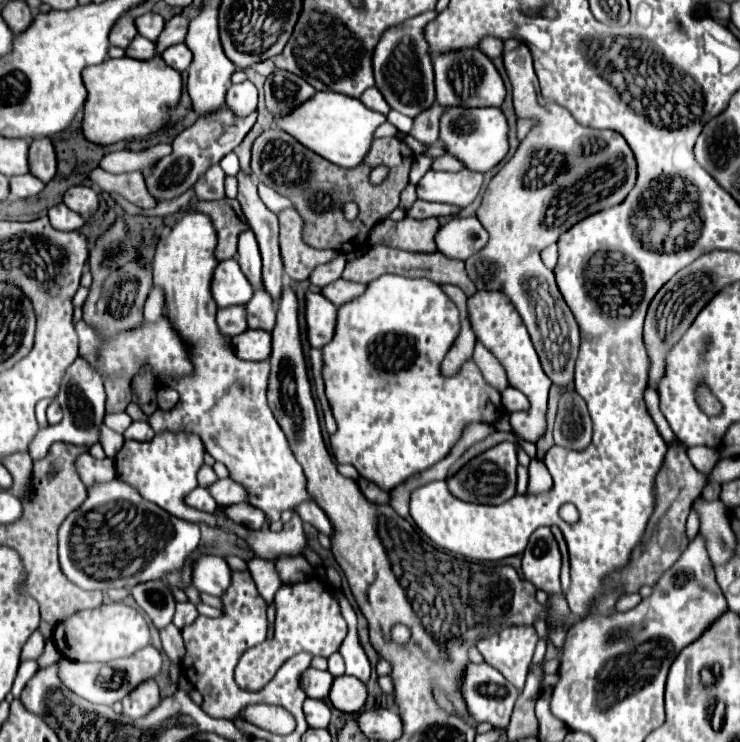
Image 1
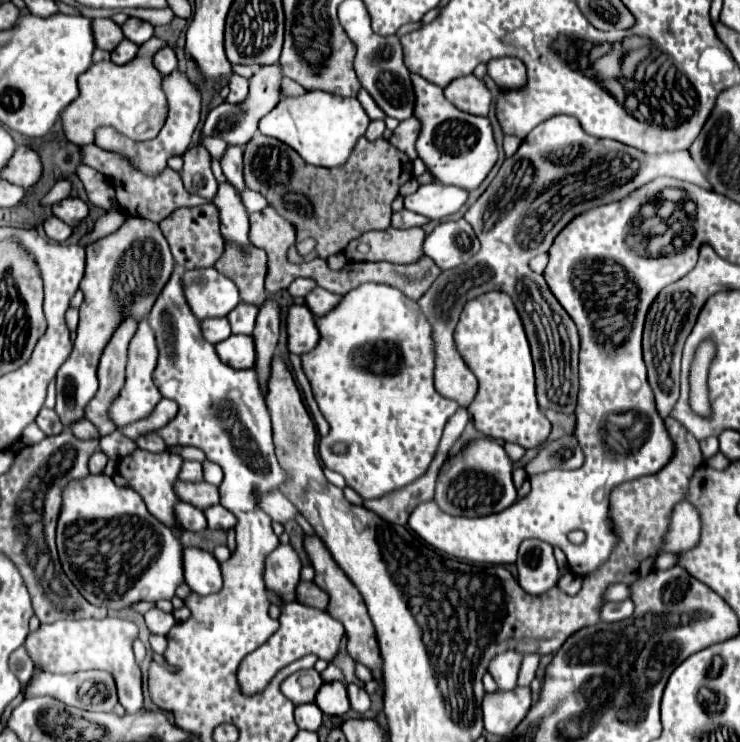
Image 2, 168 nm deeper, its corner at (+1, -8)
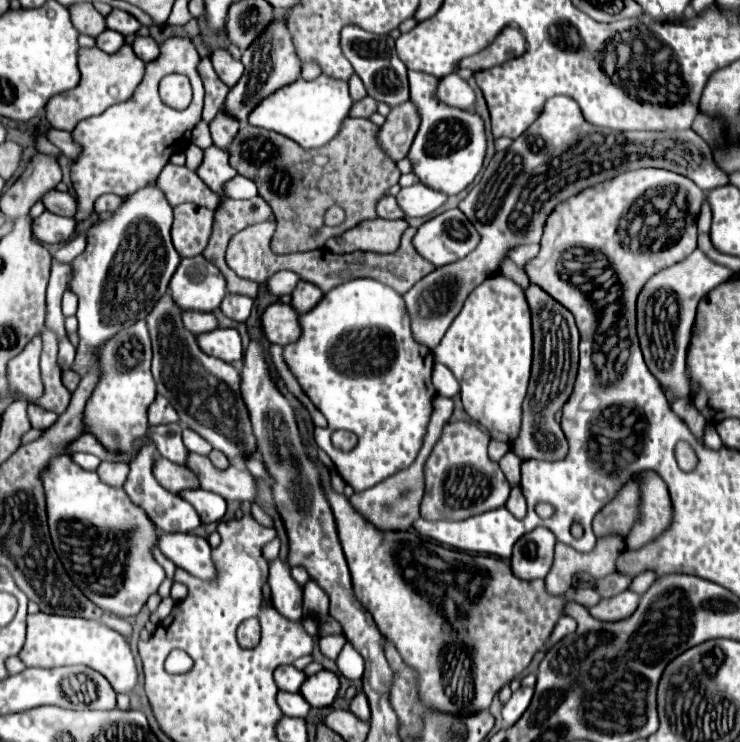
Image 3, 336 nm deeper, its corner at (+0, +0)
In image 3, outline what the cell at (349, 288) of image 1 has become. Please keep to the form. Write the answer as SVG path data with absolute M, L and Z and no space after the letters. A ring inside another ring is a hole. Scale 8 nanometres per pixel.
M300 280L300 284L296 286L296 292L292 292L292 306L296 306L300 314L304 314L304 312L310 312L322 300L322 296L324 292L316 284Z

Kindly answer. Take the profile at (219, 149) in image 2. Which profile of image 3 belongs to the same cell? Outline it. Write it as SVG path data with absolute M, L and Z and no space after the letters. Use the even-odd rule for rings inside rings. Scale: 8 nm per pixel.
M202 58L202 64L200 64L200 76L204 80L204 88L206 88L206 98L204 98L204 112L202 112L202 120L206 124L210 124L216 114L220 112L224 100L226 100L226 94L228 94L228 86L216 76L214 68L212 68L212 62L208 58Z

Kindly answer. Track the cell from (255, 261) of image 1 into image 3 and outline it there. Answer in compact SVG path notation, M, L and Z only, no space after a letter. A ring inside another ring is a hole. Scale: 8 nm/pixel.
M210 146L204 150L204 164L200 166L198 176L204 180L204 184L218 194L220 202L228 200L228 194L224 190L226 182L230 182L238 172L228 164L228 154L220 152L216 146Z

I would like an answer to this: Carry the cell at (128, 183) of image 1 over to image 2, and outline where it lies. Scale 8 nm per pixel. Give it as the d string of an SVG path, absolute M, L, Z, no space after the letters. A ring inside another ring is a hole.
M59 180L59 182L57 182L57 184L43 196L41 206L51 206L51 204L55 204L55 202L67 198L69 192L71 192L71 182L67 182L67 180Z

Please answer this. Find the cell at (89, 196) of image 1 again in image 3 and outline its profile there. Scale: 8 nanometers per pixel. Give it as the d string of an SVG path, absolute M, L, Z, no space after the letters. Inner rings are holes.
M50 190L48 194L44 194L44 206L48 212L54 212L58 216L74 218L74 214L76 214L76 200L68 192Z

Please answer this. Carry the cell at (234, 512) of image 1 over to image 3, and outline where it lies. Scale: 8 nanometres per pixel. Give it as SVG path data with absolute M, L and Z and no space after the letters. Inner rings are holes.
M198 488L196 492L180 492L180 496L184 496L196 508L196 512L200 512L202 524L218 522L226 512L226 500L208 490Z

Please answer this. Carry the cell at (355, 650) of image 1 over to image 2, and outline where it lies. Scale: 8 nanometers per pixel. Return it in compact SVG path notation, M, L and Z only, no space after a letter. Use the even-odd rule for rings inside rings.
M349 684L349 686L347 686L347 692L349 692L349 704L351 704L351 708L353 708L355 712L359 712L359 714L369 712L371 698L369 698L369 694L367 694L361 686Z

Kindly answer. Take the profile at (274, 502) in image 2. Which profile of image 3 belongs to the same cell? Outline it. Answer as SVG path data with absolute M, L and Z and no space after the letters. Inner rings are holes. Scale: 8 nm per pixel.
M190 454L188 468L200 476L200 486L204 490L220 494L224 500L248 500L254 502L258 496L256 478L250 474L248 468L228 466L226 470L218 470L206 456Z

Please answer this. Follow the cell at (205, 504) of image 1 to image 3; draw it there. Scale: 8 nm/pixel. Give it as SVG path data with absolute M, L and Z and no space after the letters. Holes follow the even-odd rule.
M148 438L148 446L144 446L144 450L140 450L140 454L130 462L130 472L128 472L128 478L124 482L124 490L128 492L128 496L136 504L140 504L148 512L148 516L152 516L152 522L156 524L156 528L160 532L190 532L190 530L196 530L200 526L198 512L184 498L168 492L166 488L162 488L158 484L158 480L150 472L152 466L154 466L152 464L152 456L156 456L156 446Z

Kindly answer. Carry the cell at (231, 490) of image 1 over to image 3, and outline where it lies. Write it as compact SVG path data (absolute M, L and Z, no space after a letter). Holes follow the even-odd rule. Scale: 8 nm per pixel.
M160 458L154 464L154 476L156 476L156 480L160 480L160 484L164 484L164 488L168 488L170 492L176 492L176 494L180 494L182 490L200 488L200 480L190 468L172 464L166 458Z

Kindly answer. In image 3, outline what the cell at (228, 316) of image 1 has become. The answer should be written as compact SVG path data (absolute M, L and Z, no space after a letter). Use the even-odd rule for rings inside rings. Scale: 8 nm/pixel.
M184 312L184 324L188 330L196 332L196 334L204 334L204 332L212 332L218 328L218 318L212 312Z

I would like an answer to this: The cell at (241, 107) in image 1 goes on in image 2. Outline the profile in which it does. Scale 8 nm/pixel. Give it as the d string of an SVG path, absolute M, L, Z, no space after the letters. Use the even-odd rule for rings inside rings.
M231 74L229 78L229 96L227 96L227 102L231 104L237 104L237 102L243 102L247 98L247 78L239 76L239 74Z

